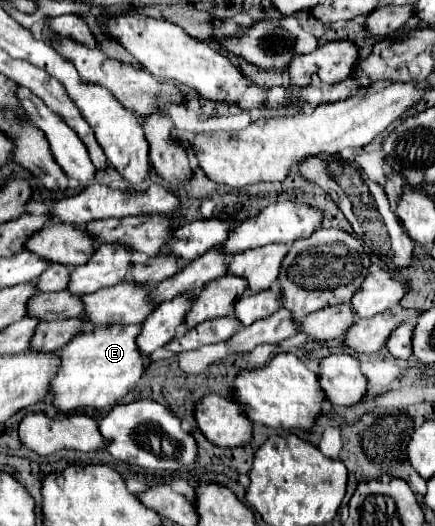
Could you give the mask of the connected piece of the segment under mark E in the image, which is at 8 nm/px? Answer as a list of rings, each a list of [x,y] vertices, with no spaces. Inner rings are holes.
[[[139,324],[129,326],[109,326],[93,330],[91,334],[77,334],[59,350],[59,368],[49,382],[49,398],[61,414],[71,414],[81,406],[105,408],[115,406],[121,398],[139,382],[149,358],[139,354],[135,338],[139,334]]]

